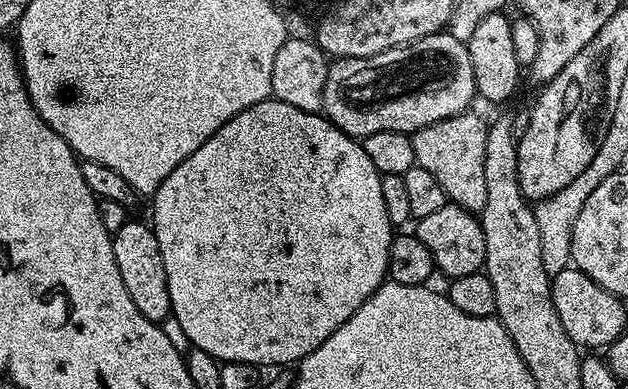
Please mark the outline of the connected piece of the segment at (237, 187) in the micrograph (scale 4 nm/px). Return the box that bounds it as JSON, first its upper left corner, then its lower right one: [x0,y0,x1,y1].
[152,98,392,366]

